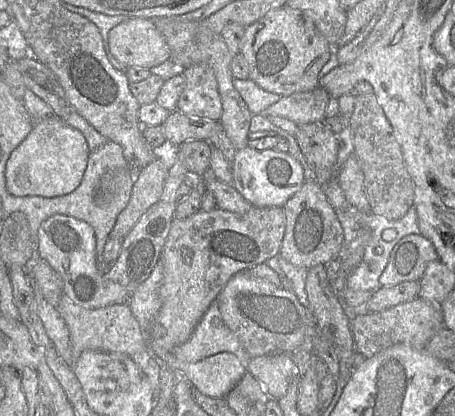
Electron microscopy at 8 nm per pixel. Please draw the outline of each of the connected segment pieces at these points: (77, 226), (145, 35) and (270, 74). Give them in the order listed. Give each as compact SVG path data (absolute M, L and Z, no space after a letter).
M64 215L50 216L38 229L36 252L61 277L63 293L75 305L96 309L129 302L131 293L124 286L105 278L105 271L96 256L94 231L87 223Z
M136 17L115 26L109 32L108 45L127 68L149 70L170 59L170 49L151 19Z
M286 5L270 10L245 28L240 42L252 81L265 91L282 96L318 87L319 73L334 51L305 12Z

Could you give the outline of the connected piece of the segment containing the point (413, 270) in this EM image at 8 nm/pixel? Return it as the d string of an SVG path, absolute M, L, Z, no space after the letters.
M409 234L399 240L392 249L386 268L379 277L380 286L392 286L404 281L419 281L428 263L438 260L434 245L419 234Z

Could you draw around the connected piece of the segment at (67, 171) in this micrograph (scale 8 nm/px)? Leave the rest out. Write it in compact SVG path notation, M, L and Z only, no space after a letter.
M56 116L37 120L30 134L11 153L6 163L6 188L18 197L54 198L67 195L80 185L89 155L84 135L64 120Z

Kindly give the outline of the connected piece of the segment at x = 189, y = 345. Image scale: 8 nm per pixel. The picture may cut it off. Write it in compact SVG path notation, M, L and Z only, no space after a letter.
M216 300L199 320L190 338L171 353L181 361L197 363L223 352L234 354L243 366L247 366L251 358L237 336L225 325Z

